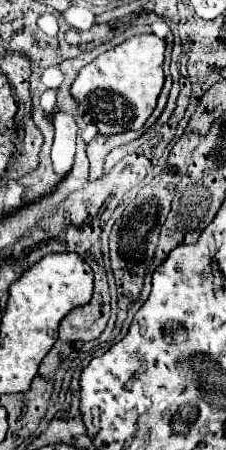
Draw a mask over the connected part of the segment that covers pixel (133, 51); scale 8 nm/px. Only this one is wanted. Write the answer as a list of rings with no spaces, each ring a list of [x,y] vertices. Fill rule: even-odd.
[[[135,35],[121,45],[101,53],[95,61],[79,71],[75,83],[71,85],[71,95],[77,103],[87,107],[87,115],[99,133],[111,135],[143,127],[157,105],[157,97],[165,81],[163,53],[163,39],[155,35]]]

